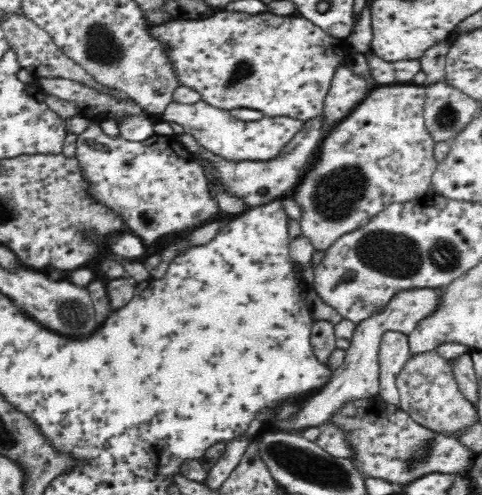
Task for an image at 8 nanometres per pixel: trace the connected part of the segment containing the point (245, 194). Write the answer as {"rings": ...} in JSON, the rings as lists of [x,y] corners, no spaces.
{"rings":[[[319,114],[315,118],[309,118],[303,121],[301,130],[297,131],[285,146],[281,147],[276,157],[270,159],[225,159],[221,155],[217,155],[207,150],[203,145],[199,144],[191,133],[177,134],[175,138],[180,145],[191,155],[193,159],[198,161],[202,168],[202,173],[206,179],[206,184],[210,189],[212,198],[217,199],[217,188],[222,190],[228,196],[234,196],[244,202],[245,205],[258,207],[286,196],[291,192],[292,188],[301,176],[302,171],[306,170],[307,160],[311,158],[311,152],[317,149],[325,138],[325,114]]]}

